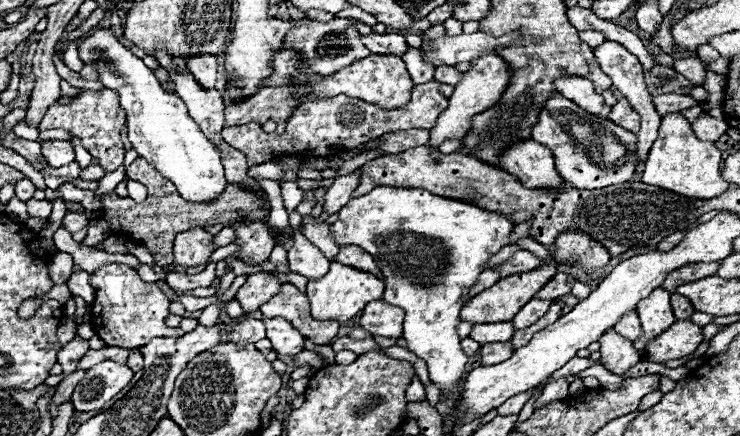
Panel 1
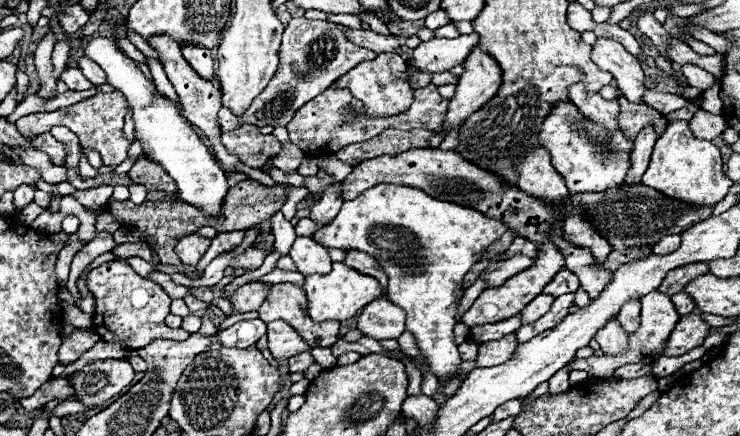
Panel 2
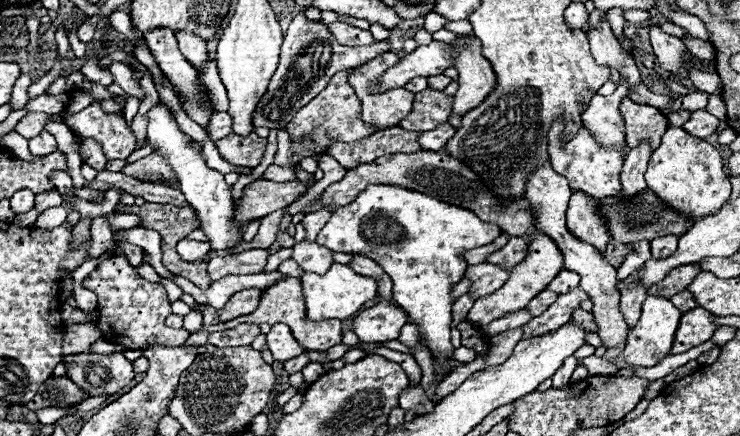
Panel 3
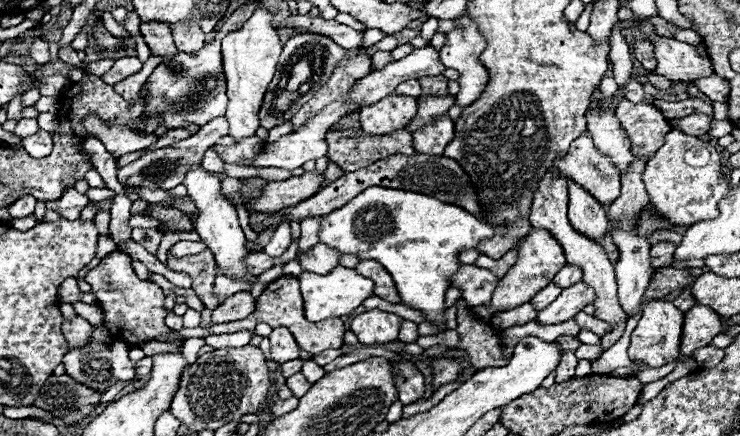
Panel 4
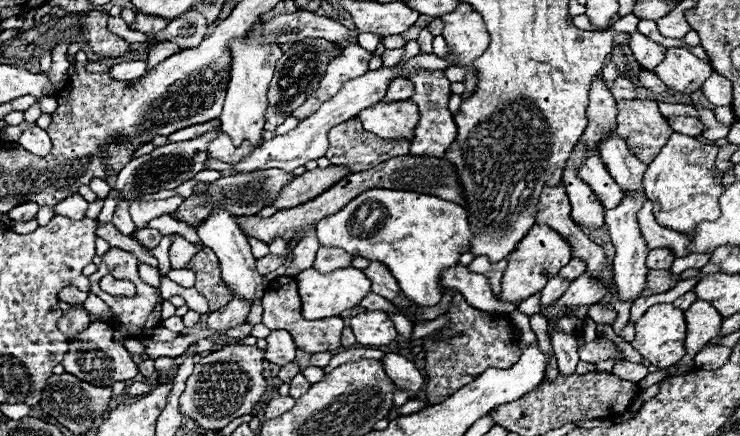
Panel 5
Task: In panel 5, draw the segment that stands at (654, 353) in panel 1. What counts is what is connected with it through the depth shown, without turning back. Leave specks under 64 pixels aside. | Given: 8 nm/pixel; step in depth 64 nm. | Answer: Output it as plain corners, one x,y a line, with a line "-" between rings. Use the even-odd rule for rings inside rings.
696,300
684,314
688,322
686,352
694,356
720,332
722,314
714,306
710,306
710,302
700,302
700,300

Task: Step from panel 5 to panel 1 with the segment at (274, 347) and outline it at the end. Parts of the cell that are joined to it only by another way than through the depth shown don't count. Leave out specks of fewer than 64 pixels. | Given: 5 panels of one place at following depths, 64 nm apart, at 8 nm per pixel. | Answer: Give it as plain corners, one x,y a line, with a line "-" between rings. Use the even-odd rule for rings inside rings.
257,310
251,313
245,313
241,318
236,318
236,322
244,318
255,318
262,320
266,324
266,336
272,342
272,350
278,356
296,356
304,348
304,336
284,318
264,318
262,313

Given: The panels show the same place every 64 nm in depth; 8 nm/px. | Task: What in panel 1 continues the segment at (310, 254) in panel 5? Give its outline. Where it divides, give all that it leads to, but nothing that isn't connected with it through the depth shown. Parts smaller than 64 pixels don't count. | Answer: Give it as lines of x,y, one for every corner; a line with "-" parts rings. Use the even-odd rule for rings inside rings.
358,170
352,172
352,174
346,174
346,176
338,176
334,178
332,186
326,190
324,194
324,204
322,204
322,214
336,214
348,200
350,200
350,192
358,186

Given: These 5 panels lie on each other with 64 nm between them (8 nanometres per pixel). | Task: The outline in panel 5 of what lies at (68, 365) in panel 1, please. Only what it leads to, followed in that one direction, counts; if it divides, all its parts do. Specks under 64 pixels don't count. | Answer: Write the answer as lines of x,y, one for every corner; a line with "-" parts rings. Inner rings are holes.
70,304
70,310
58,320
58,328
68,336
74,338
80,330
84,330
84,326
88,326
90,316
84,310
82,304

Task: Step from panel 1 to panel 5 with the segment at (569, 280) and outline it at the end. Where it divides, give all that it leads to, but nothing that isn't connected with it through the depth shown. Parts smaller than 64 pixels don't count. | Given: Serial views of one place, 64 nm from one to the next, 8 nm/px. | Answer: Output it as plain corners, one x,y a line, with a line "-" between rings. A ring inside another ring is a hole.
572,258
572,260
568,262
568,266
564,266
564,268
560,270
560,276
562,276
562,278
568,278
568,280
576,280
576,278
578,278
580,274
584,274
584,272
586,272
586,262

